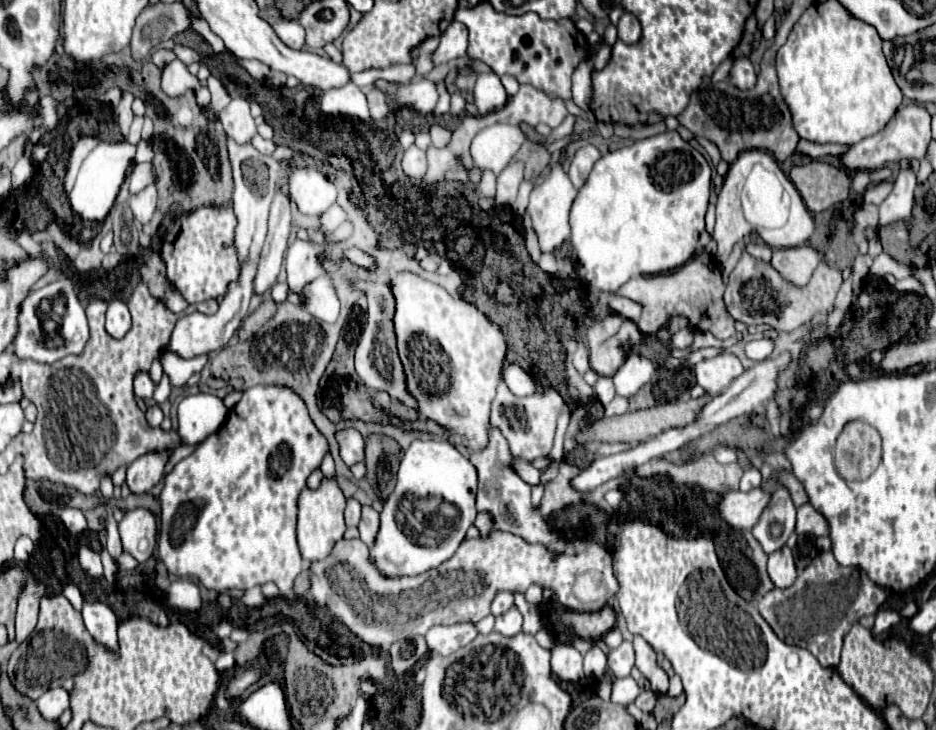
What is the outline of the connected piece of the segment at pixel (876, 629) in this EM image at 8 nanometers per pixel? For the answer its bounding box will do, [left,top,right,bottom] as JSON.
[871,609,901,636]

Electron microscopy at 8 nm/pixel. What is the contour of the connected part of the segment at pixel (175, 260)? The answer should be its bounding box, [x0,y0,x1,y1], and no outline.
[161,201,241,305]

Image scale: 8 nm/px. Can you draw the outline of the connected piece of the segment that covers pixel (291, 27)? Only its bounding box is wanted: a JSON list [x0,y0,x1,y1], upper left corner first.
[263,5,305,49]

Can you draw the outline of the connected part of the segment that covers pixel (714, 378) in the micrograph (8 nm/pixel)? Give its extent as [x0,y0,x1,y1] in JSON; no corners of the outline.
[695,355,743,393]

